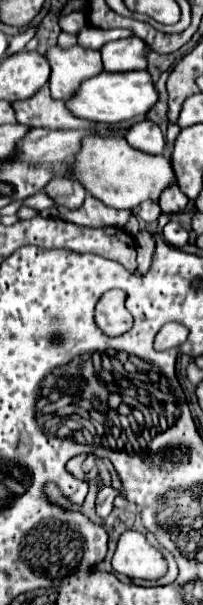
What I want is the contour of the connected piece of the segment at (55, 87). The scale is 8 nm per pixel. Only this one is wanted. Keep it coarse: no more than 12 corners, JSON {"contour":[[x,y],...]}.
{"contour":[[78,43],[48,47],[50,91],[68,99],[102,71],[100,53]]}

